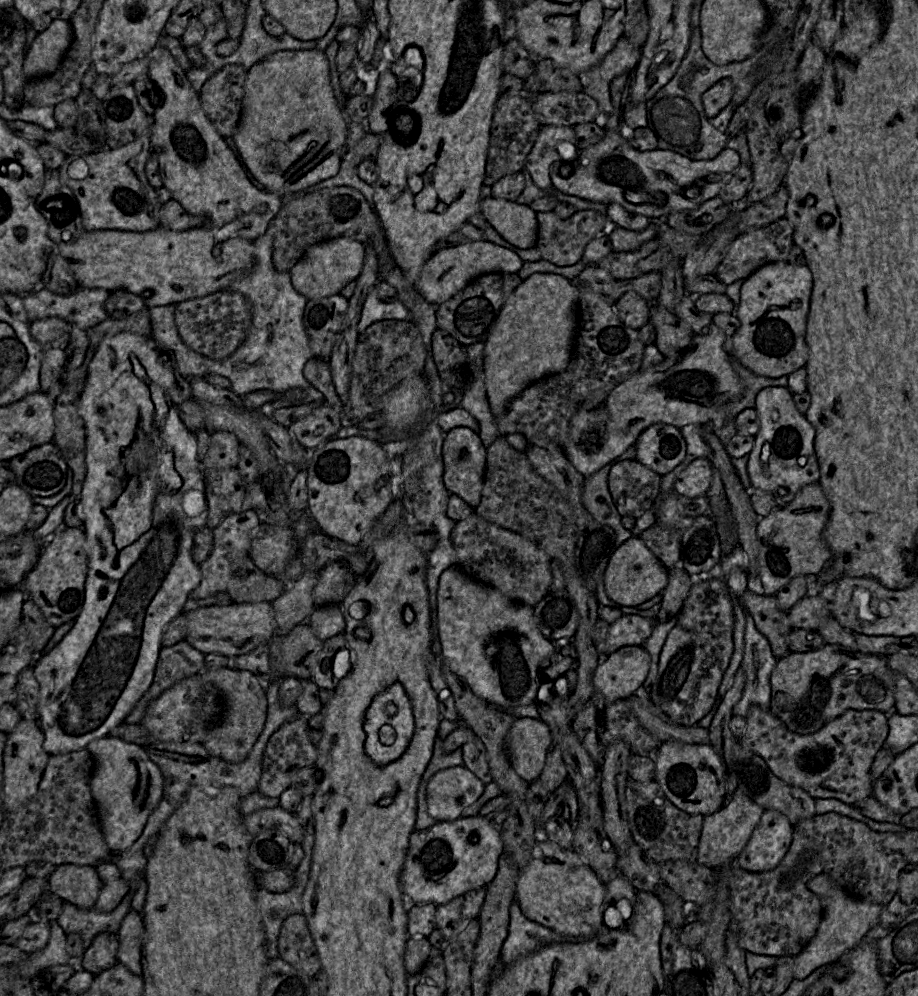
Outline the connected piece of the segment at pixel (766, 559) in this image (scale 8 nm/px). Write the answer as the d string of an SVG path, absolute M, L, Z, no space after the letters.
M818 482L802 487L787 505L759 518L757 548L760 582L765 595L776 595L781 587L798 576L816 577L833 554L823 538L830 504Z

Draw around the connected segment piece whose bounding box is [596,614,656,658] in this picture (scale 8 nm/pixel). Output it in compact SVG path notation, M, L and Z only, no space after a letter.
M622 615L610 624L605 641L597 644L596 649L603 658L624 646L642 646L655 624L656 620L639 615Z

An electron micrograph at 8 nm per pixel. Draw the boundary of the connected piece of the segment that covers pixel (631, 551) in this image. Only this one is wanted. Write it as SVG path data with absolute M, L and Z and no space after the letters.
M639 536L626 540L610 557L604 573L607 596L621 606L637 607L663 592L668 581L668 569L652 554Z

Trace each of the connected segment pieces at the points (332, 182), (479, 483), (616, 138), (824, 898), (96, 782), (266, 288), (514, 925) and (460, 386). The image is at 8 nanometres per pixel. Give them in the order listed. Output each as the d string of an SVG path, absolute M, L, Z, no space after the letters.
M341 160L339 172L327 180L321 181L317 184L314 184L310 187L302 189L293 194L287 194L282 196L283 205L290 200L303 197L302 195L307 193L312 193L323 188L327 187L336 187L336 186L348 186L360 191L368 204L374 208L374 187L373 185L369 185L363 180L361 180L357 173L357 167L353 166L349 162L345 160Z
M455 427L444 434L442 446L443 482L450 494L455 494L475 509L481 501L486 471L486 449L478 435L466 427Z
M605 130L604 137L598 143L576 151L576 155L571 159L560 159L553 162L550 165L549 175L553 188L564 194L606 205L618 203L630 212L666 222L669 214L697 208L705 201L718 196L721 189L737 171L740 163L739 153L728 146L712 160L693 161L678 153L659 148L638 151L629 143L628 133Z
M821 873L807 882L808 889L820 899L823 916L817 933L795 956L794 977L803 980L822 965L837 962L853 949L879 923L884 906L854 898L843 890L828 874Z
M112 736L96 738L85 747L92 755L95 766L90 789L104 839L112 853L128 849L141 835L149 815L159 804L163 794L163 776L159 767L149 759L146 747L125 742Z
M272 220L266 232L253 242L255 262L252 269L226 289L244 295L252 309L252 324L248 335L230 356L213 360L189 348L178 333L174 304L149 309L150 340L159 351L173 352L179 372L185 379L206 378L208 375L218 374L230 380L230 389L240 397L261 389L282 395L289 389L302 388L306 391L305 404L308 404L318 394L318 390L303 375L304 365L313 357L303 324L308 300L293 288L290 272L279 272L275 269L272 262L273 240Z
M517 900L510 905L508 936L503 943L500 960L511 964L518 958L554 943L583 942L592 937L573 937L558 933L537 922L527 919Z
M437 328L431 338L431 356L446 390L465 392L474 380L474 366L466 351L445 330Z

